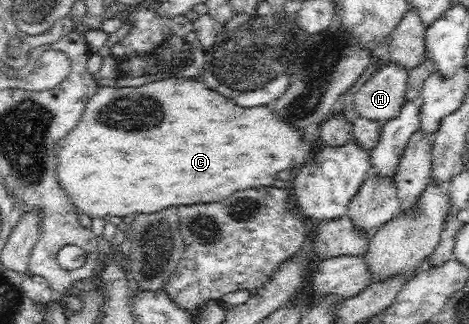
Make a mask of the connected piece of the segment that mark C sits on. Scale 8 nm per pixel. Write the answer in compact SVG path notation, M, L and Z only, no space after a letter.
M170 77L145 83L140 87L98 87L93 97L85 103L85 113L79 119L77 125L67 137L63 137L57 143L56 174L61 187L69 194L77 212L81 212L91 219L104 218L106 220L119 221L121 218L131 217L135 214L153 214L157 211L177 208L181 205L195 205L195 203L209 203L209 201L221 201L229 197L235 191L243 191L247 187L259 187L259 185L271 185L279 171L301 167L313 157L312 143L304 137L303 132L293 129L289 123L281 121L269 107L253 107L253 109L241 109L233 101L225 99L217 91L211 91L205 83L195 79L179 79Z

